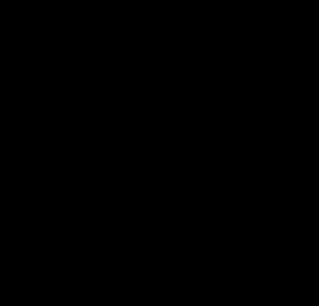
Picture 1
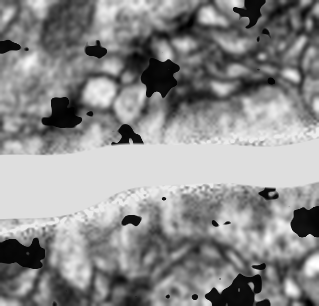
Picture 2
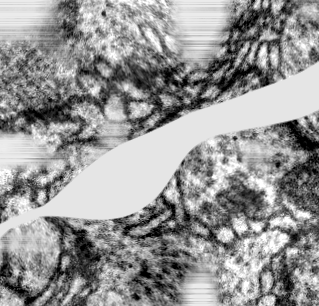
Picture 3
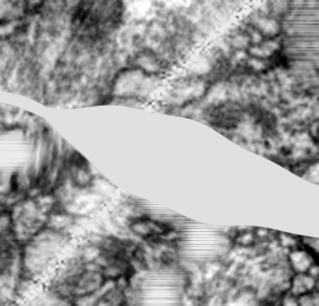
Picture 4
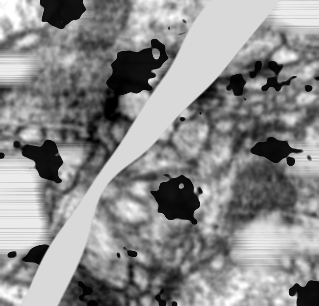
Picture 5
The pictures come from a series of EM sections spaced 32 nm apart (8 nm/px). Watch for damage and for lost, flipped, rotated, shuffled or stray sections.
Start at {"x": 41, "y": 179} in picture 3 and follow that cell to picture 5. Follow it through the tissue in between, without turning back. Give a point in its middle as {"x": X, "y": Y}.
{"x": 133, "y": 210}

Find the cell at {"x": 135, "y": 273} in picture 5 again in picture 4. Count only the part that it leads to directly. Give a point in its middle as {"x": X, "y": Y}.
{"x": 93, "y": 250}

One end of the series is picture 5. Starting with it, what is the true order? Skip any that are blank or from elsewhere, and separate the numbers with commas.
5, 2, 4, 3

